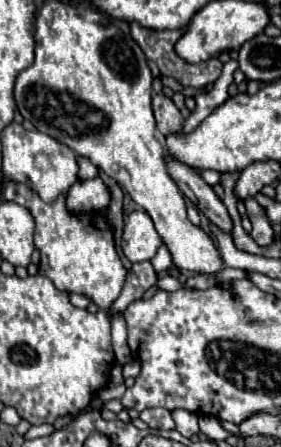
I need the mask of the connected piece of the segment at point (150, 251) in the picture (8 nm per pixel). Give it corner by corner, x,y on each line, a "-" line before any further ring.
134,211
126,217
122,251
132,263
150,261
156,255
160,245
162,245
162,239
156,233
154,223
146,211

